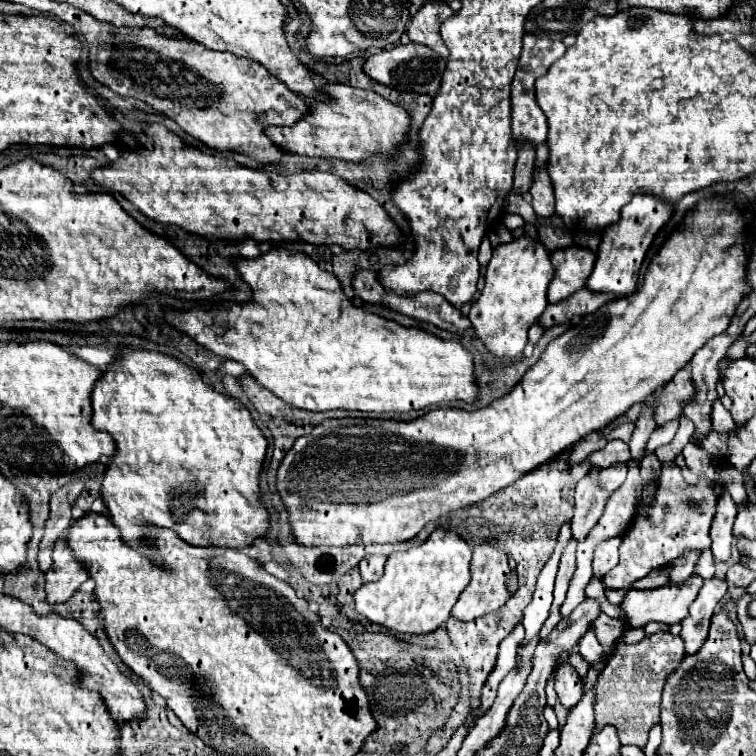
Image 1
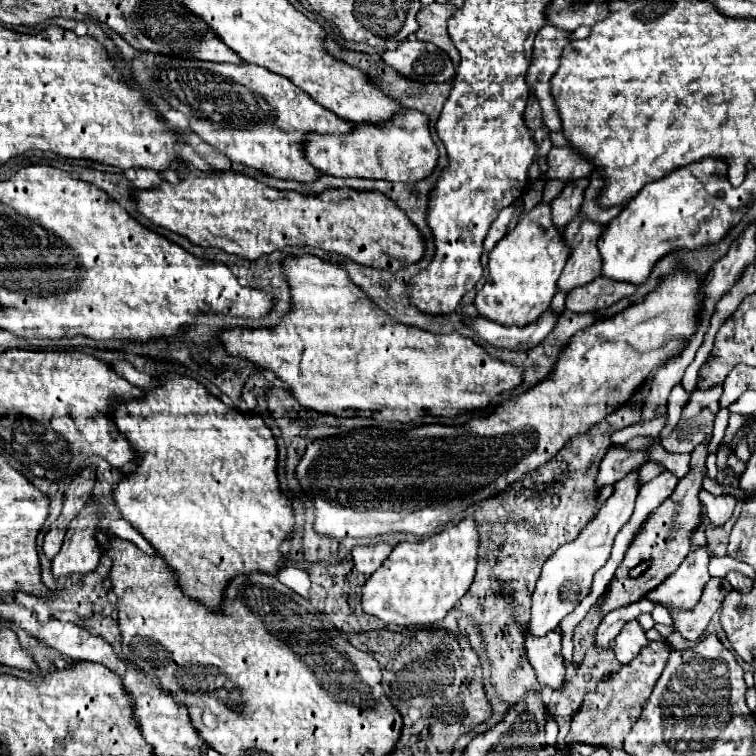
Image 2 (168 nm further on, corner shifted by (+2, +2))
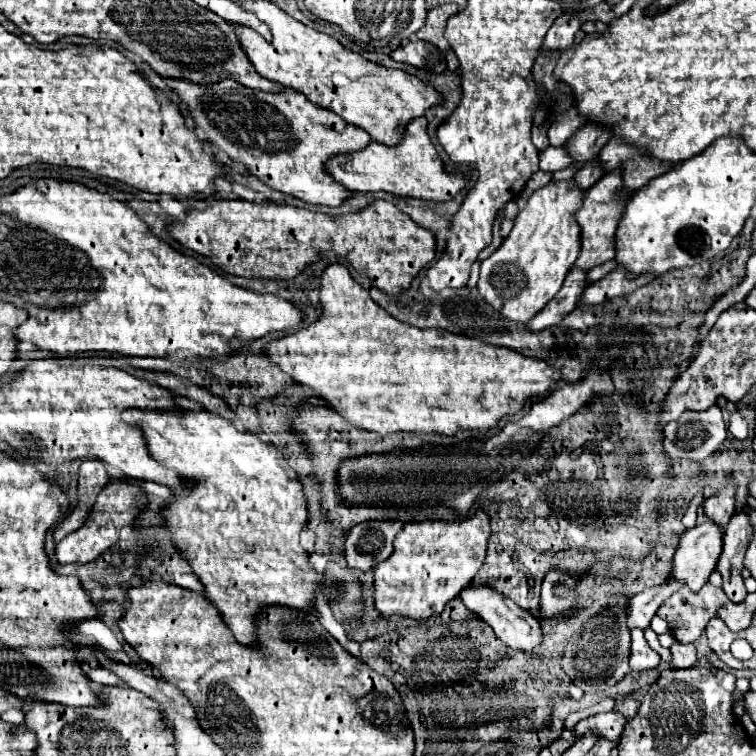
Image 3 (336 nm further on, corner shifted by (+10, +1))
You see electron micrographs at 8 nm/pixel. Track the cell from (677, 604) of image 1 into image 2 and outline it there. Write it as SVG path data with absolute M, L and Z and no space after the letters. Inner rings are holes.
M695 546L693 552L689 552L689 556L681 562L677 572L673 572L673 576L667 576L653 592L649 592L647 598L669 610L693 608L711 578L707 570L709 558L711 554L707 546Z

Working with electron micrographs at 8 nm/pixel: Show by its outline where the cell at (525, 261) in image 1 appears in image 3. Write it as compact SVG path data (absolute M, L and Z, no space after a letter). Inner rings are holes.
M573 179L537 189L519 211L515 225L503 239L501 247L481 261L477 291L503 319L513 323L529 321L561 289L565 275L581 249L579 225L575 221L575 211L581 205L581 199L583 191Z

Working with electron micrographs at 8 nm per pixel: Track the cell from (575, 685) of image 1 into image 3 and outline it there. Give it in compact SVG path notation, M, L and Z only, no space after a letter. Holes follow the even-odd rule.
M467 587L461 591L459 595L463 599L463 603L473 611L477 613L489 627L493 627L495 635L505 641L511 649L517 649L517 651L531 651L533 647L541 645L543 643L543 631L541 631L541 625L539 625L539 619L535 615L531 615L529 611L517 607L509 597L489 589L489 587Z

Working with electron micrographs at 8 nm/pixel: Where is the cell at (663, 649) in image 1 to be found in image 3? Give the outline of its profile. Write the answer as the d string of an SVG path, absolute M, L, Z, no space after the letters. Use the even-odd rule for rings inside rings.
M633 693L625 695L625 701L623 701L621 705L615 705L615 707L613 707L613 711L625 715L627 719L633 719L635 713L637 713L637 709L639 709L639 701L633 697Z

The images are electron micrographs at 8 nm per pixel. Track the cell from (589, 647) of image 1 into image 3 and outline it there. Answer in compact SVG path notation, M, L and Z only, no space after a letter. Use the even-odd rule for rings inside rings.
M667 581L663 585L657 585L657 587L651 587L651 589L645 589L645 591L637 593L629 601L629 607L627 607L627 627L629 629L633 629L633 627L639 627L639 629L649 627L649 621L657 613L659 605L665 599L669 599L679 589L679 585L683 585L683 583Z

